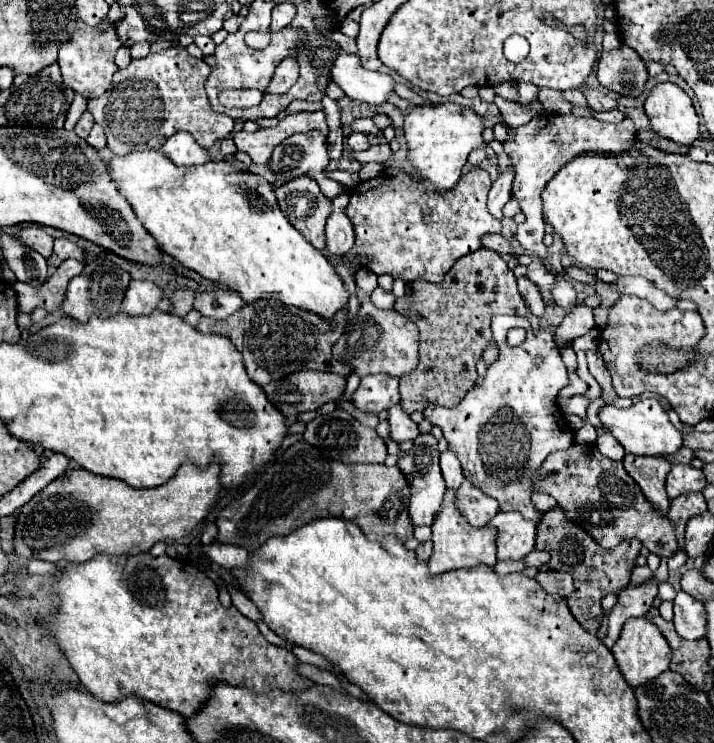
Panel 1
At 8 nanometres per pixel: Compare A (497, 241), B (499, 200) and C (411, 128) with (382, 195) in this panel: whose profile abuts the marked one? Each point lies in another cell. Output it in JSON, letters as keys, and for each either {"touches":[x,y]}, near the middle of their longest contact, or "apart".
{"A":{"touches":[486,235]},"B":{"touches":[488,207]},"C":{"touches":[432,186]}}

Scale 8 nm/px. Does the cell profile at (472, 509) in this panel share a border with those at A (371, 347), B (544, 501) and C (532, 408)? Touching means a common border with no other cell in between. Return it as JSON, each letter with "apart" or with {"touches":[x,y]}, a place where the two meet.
{"A":"apart","B":"apart","C":{"touches":[484,492]}}

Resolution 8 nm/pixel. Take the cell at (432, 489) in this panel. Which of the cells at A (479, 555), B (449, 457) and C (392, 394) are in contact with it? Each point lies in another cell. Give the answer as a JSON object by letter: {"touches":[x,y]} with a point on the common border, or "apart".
{"A":{"touches":[439,506]},"B":{"touches":[441,472]},"C":"apart"}

